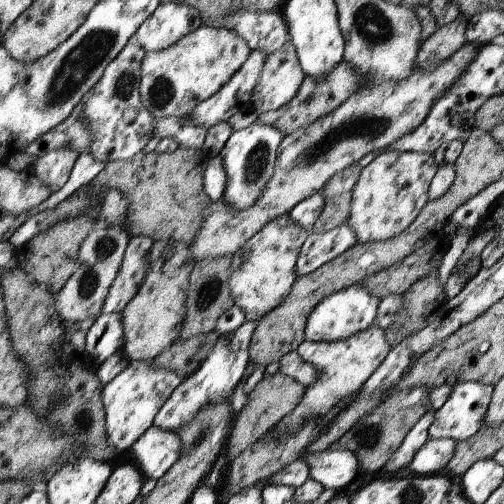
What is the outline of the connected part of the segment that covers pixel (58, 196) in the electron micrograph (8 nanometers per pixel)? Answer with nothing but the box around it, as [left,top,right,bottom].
[48,150,106,208]

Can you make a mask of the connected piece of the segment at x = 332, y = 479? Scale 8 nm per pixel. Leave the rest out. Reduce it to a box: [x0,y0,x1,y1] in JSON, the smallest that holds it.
[304,449,361,493]

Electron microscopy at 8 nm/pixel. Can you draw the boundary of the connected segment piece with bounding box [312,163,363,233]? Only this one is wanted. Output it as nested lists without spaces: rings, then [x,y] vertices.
[[[357,163],[338,172],[320,191],[325,201],[322,215],[316,220],[312,231],[326,233],[342,227],[350,217],[351,196],[363,167]]]

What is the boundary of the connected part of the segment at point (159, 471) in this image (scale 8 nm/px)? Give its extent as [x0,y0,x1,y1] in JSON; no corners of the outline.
[129,426,182,480]

